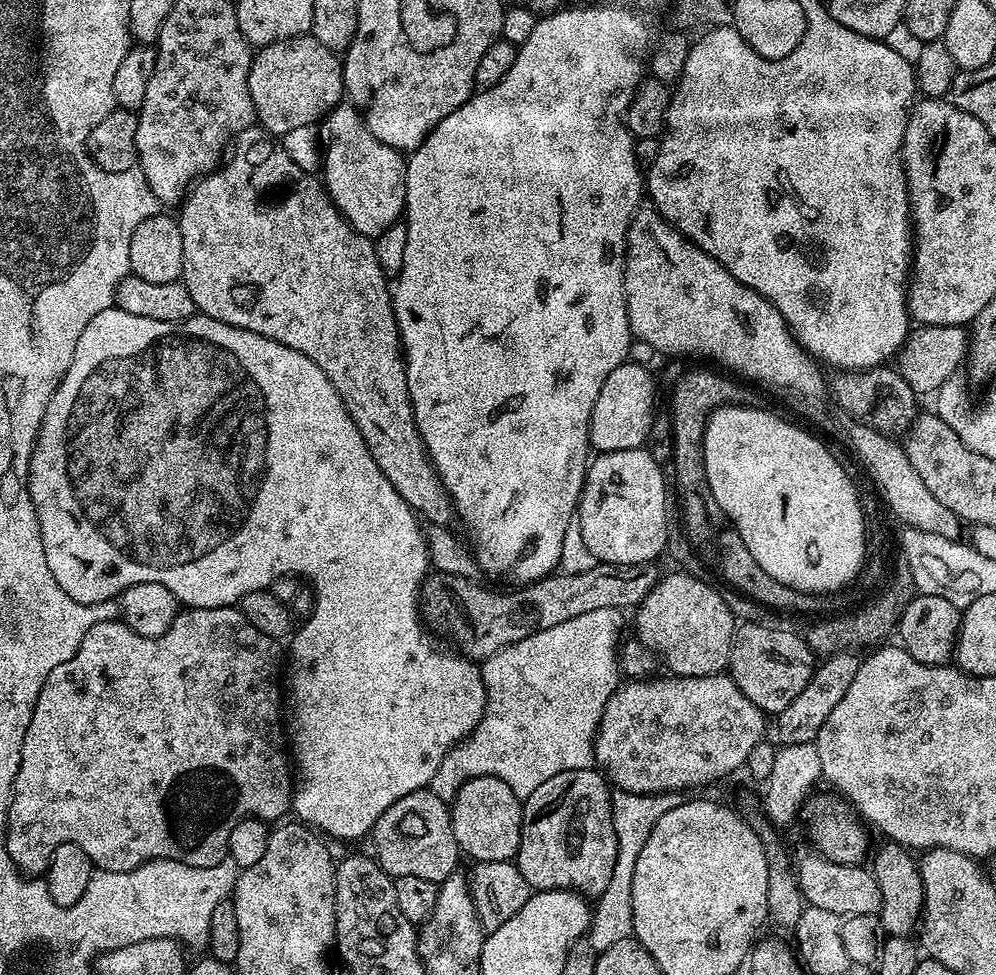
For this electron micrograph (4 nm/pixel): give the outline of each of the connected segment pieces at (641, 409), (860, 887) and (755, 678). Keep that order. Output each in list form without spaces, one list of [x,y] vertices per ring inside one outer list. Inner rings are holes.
[[[625,362],[610,370],[606,382],[602,382],[602,390],[598,390],[598,402],[594,402],[588,423],[588,442],[597,453],[645,447],[658,408],[656,384],[642,365],[632,363]]]
[[[807,851],[795,853],[794,869],[803,899],[809,905],[830,910],[841,918],[879,913],[882,894],[867,867],[858,864],[836,864],[815,851]]]
[[[744,622],[732,637],[727,671],[738,690],[765,714],[779,714],[805,690],[818,664],[815,652],[806,646],[799,631],[771,628],[768,622]]]

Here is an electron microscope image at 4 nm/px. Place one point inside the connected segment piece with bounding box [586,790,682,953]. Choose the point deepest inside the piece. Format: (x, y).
(634, 815)

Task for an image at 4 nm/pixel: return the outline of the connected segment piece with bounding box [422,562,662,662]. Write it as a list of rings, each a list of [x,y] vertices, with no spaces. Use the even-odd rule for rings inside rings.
[[[598,562],[582,574],[560,572],[546,576],[543,580],[537,580],[516,590],[520,592],[491,592],[490,589],[476,584],[480,582],[475,579],[455,576],[452,572],[433,571],[424,577],[422,619],[433,633],[456,640],[454,648],[461,656],[473,662],[483,662],[489,660],[494,654],[498,654],[498,650],[538,630],[546,630],[550,626],[570,622],[570,618],[578,618],[578,614],[586,614],[590,610],[602,608],[635,609],[646,598],[646,594],[650,594],[652,587],[659,582],[662,575],[660,566],[656,562],[651,564],[601,564]]]

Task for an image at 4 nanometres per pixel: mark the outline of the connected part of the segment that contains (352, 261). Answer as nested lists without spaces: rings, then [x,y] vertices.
[[[233,151],[219,167],[209,172],[207,176],[200,177],[189,188],[188,195],[179,205],[178,223],[182,234],[182,254],[184,255],[182,283],[190,290],[190,298],[194,298],[197,309],[203,315],[214,318],[218,322],[226,322],[235,328],[250,330],[254,334],[262,334],[262,338],[270,338],[282,346],[290,346],[290,350],[298,350],[302,354],[306,354],[306,358],[313,360],[322,370],[322,374],[326,374],[326,378],[332,383],[334,390],[338,390],[350,418],[354,418],[354,426],[358,426],[358,434],[362,434],[362,442],[366,442],[366,450],[370,450],[370,458],[374,458],[374,462],[378,462],[378,470],[382,470],[382,474],[386,474],[390,486],[394,486],[394,490],[398,490],[398,494],[402,494],[402,498],[412,507],[412,511],[423,517],[427,523],[451,525],[451,520],[454,520],[452,497],[449,496],[446,486],[440,481],[440,475],[437,474],[435,466],[432,465],[432,459],[428,457],[428,452],[424,448],[420,431],[416,425],[414,410],[408,393],[408,383],[406,382],[404,358],[400,347],[400,331],[396,325],[394,310],[392,309],[390,280],[378,262],[375,243],[369,237],[363,236],[361,232],[356,232],[349,226],[344,215],[338,211],[332,199],[328,197],[328,191],[324,189],[323,183],[308,170],[306,170],[306,178],[310,178],[310,182],[314,182],[316,190],[310,188],[308,196],[302,196],[298,200],[298,204],[316,204],[316,216],[262,216],[262,212],[266,208],[256,202],[256,200],[260,200],[260,196],[256,198],[256,194],[252,190],[252,178],[254,178],[252,168],[256,168],[256,166],[258,164],[244,160],[244,156],[240,158],[238,153]]]

